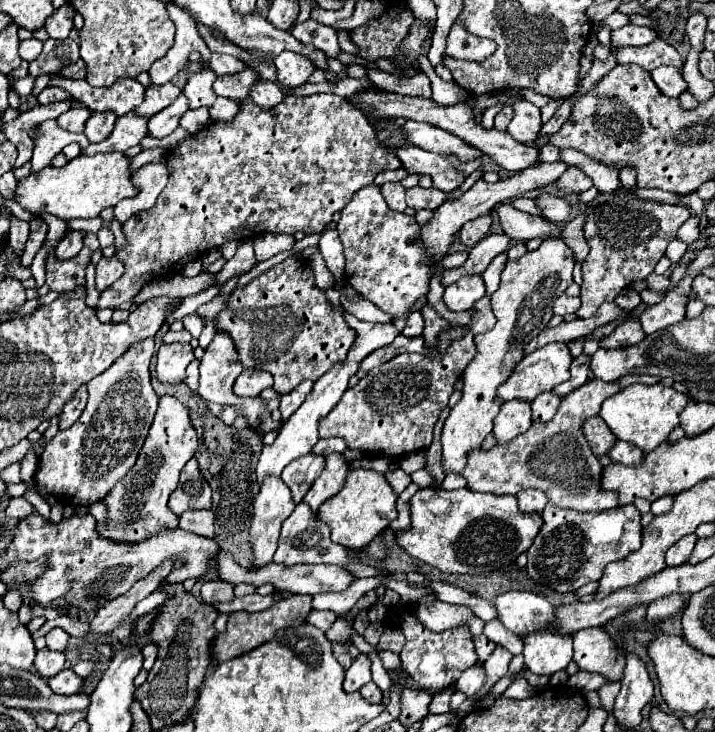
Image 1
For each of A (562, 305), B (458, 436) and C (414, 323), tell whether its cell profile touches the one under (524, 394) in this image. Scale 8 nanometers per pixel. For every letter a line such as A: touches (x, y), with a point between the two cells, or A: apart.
A: apart
B: touches (505, 380)
C: apart

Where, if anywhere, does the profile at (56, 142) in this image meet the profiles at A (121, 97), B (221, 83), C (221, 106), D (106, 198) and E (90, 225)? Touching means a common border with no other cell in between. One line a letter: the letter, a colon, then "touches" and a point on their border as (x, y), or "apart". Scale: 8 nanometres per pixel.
A: apart
B: apart
C: apart
D: touches (42, 168)
E: apart

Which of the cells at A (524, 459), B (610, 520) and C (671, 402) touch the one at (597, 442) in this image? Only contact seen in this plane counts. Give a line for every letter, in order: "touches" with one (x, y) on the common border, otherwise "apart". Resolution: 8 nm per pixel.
A: touches (585, 435)
B: apart
C: touches (608, 427)

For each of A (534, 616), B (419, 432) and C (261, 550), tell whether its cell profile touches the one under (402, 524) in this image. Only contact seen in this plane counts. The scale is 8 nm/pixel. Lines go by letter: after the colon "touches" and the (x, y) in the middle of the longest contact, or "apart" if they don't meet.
A: apart
B: apart
C: apart

